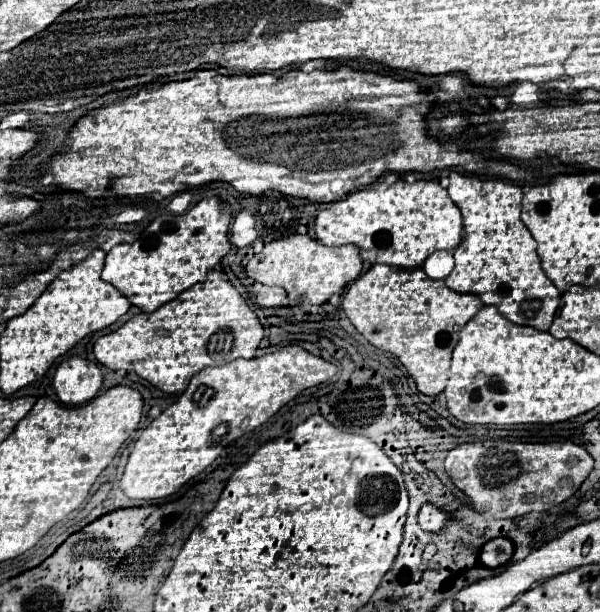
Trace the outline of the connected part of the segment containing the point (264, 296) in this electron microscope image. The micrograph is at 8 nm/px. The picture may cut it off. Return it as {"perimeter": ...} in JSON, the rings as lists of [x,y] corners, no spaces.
{"perimeter":[[[260,287],[256,303],[260,307],[282,307],[286,305],[286,291],[282,291],[280,287]]]}

